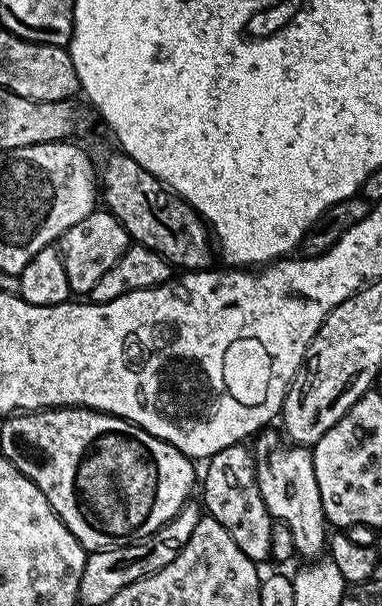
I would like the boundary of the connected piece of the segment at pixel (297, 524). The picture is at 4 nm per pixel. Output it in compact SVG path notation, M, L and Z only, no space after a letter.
M269 432L256 434L251 445L257 461L259 495L263 495L263 503L267 503L267 511L274 522L285 524L287 531L291 531L294 554L298 558L305 557L301 559L320 558L327 549L327 522L319 483L315 479L312 452L306 446L286 443L280 432Z

